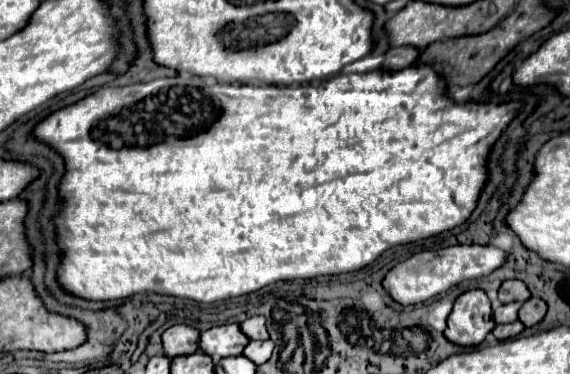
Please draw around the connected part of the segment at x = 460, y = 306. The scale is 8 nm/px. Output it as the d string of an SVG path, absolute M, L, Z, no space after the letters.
M471 289L455 299L445 337L455 345L473 347L479 345L493 327L495 321L489 297L481 289Z

